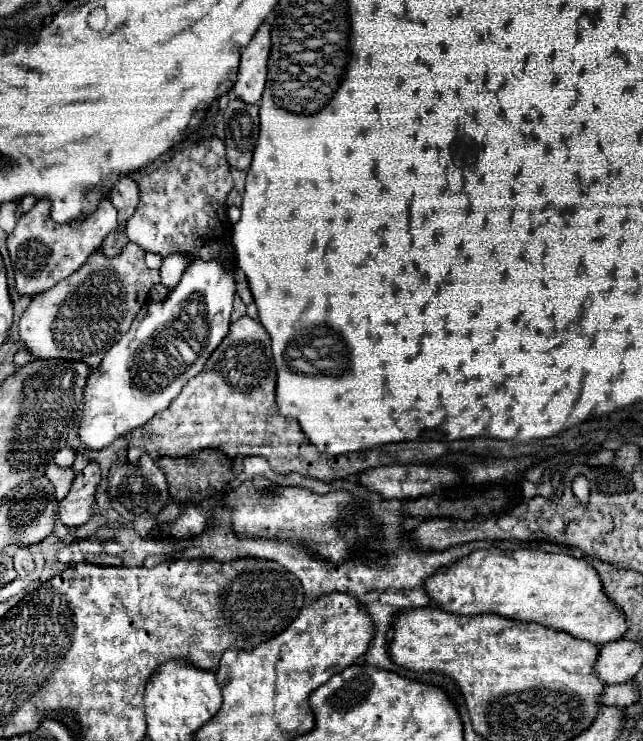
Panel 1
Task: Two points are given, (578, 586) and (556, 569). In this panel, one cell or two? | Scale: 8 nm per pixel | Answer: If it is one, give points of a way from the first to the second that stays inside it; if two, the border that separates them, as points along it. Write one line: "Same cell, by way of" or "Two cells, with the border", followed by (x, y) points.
Same cell, by way of (567, 581)

